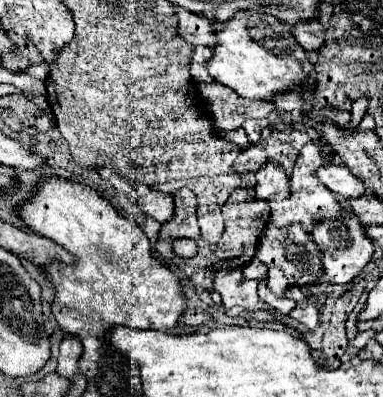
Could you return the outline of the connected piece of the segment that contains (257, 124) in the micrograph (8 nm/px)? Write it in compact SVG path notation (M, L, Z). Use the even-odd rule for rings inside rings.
M250 119L250 121L246 121L244 131L250 137L250 141L258 143L260 141L260 133L262 133L262 129L266 129L266 125L268 125L266 119Z

